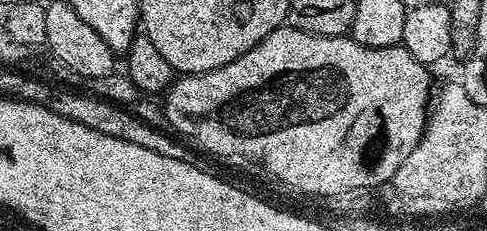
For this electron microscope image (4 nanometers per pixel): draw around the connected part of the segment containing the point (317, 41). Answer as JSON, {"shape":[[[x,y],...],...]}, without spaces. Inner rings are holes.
{"shape":[[[290,24],[279,25],[274,31],[270,31],[270,35],[266,35],[266,39],[262,39],[253,49],[246,51],[246,55],[242,55],[238,59],[234,59],[234,63],[226,63],[226,67],[218,67],[214,71],[206,71],[205,73],[194,73],[191,75],[180,75],[173,80],[168,92],[163,94],[164,101],[164,117],[181,133],[184,137],[196,137],[196,141],[208,153],[213,153],[216,157],[232,157],[235,153],[241,153],[244,157],[249,157],[252,161],[261,161],[278,180],[284,185],[289,185],[292,189],[301,189],[304,193],[309,193],[312,197],[321,197],[327,199],[338,195],[342,191],[358,191],[358,187],[378,187],[379,185],[387,185],[391,182],[392,177],[398,171],[398,167],[402,167],[402,163],[406,163],[406,155],[410,155],[410,151],[414,151],[414,147],[418,147],[418,143],[424,137],[424,127],[428,123],[428,114],[430,112],[430,98],[434,93],[434,85],[432,89],[432,77],[429,66],[418,63],[418,59],[414,59],[414,55],[410,55],[410,51],[406,51],[403,44],[391,45],[390,47],[366,47],[359,45],[352,36],[345,35],[343,37],[323,37],[322,35],[310,35],[306,31],[298,31]]]}

